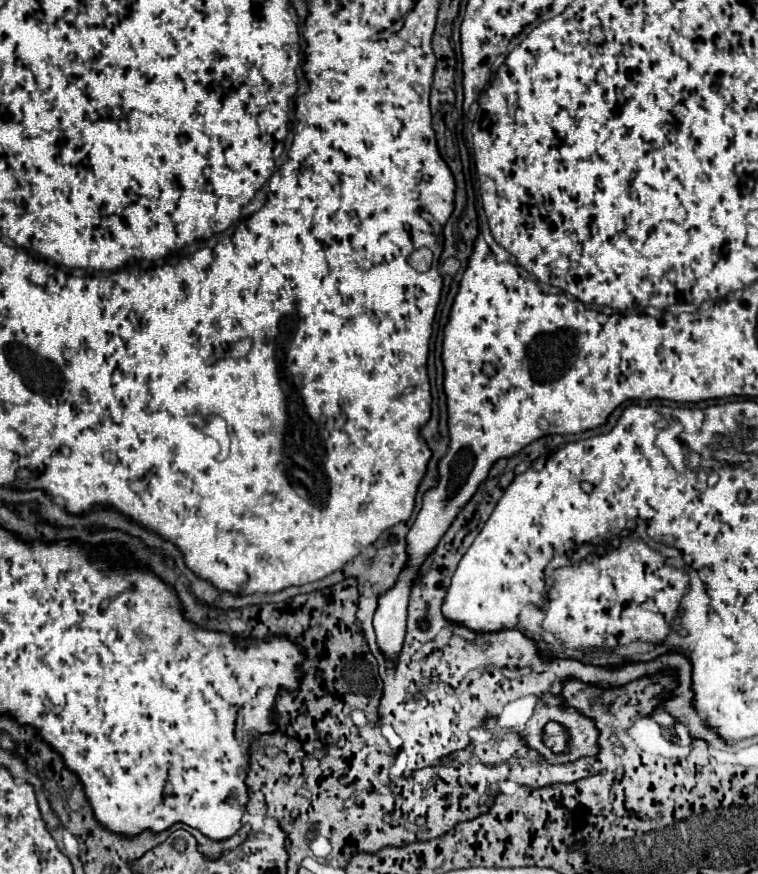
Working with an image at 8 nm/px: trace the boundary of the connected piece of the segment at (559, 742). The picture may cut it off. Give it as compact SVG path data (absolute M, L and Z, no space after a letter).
M550 722L550 724L546 724L546 728L544 728L544 742L554 750L554 752L566 752L568 750L568 746L566 746L566 732L564 732L564 728L560 726L560 724L554 724L554 722Z

